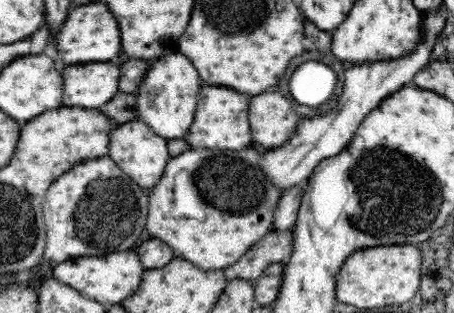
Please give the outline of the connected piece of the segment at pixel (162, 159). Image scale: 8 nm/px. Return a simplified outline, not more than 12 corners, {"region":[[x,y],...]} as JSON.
{"region":[[140,119],[111,130],[107,154],[141,188],[171,157]]}

